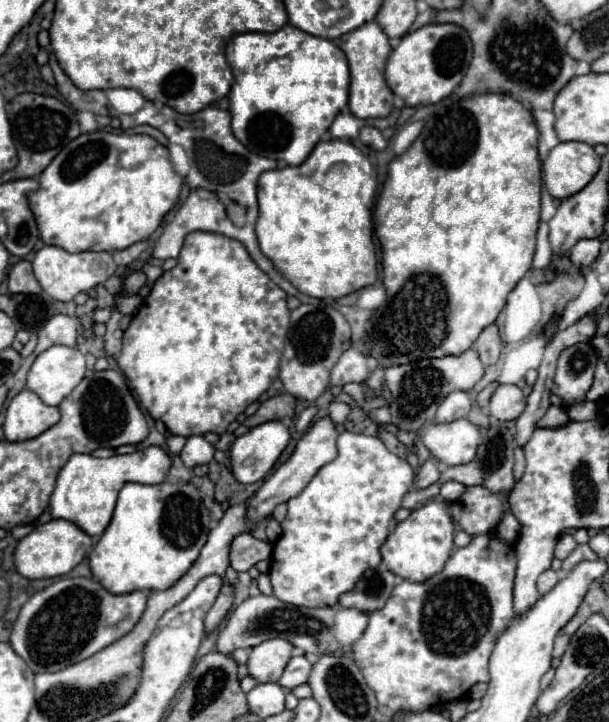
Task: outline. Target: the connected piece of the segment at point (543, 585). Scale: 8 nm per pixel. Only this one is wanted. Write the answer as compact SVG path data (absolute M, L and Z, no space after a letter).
M545 570L545 572L537 578L537 590L539 590L539 594L545 594L547 590L551 590L557 580L559 580L559 574L557 574L555 570Z

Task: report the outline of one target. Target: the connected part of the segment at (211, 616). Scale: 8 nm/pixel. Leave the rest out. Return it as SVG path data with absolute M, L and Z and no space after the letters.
M225 584L221 588L221 594L219 598L215 600L213 608L209 610L209 614L205 616L205 632L211 634L217 630L217 626L223 622L223 618L227 616L227 612L231 610L231 604L233 604L233 586L231 584Z

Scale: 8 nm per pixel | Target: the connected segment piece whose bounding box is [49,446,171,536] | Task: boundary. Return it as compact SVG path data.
M149 446L141 452L111 456L111 458L93 458L89 454L73 454L69 462L61 468L57 476L55 490L51 494L51 516L75 522L81 530L91 536L101 536L111 522L115 510L117 494L127 482L139 484L161 484L171 468L169 454L159 446Z

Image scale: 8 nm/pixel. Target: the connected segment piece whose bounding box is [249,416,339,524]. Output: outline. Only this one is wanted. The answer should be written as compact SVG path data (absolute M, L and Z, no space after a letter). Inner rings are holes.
M329 416L313 422L313 426L297 442L297 448L291 454L291 458L285 464L281 464L273 472L273 476L249 498L249 518L251 518L251 524L255 524L257 520L267 518L277 504L287 502L287 498L293 498L295 494L299 494L299 490L303 490L303 486L307 486L307 482L317 474L317 470L323 468L327 462L331 462L335 458L335 454L337 454L337 446L335 446L337 436L339 436L337 424Z

